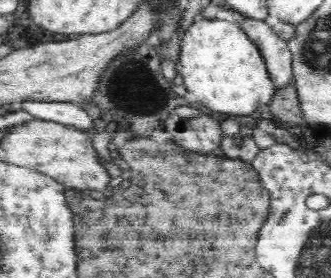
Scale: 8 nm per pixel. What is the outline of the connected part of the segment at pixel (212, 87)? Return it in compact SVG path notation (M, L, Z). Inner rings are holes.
M218 17L212 20L199 19L181 37L180 56L177 63L185 87L197 104L209 107L215 113L251 115L261 107L268 107L276 96L276 83L269 73L268 65L255 41L237 24Z

